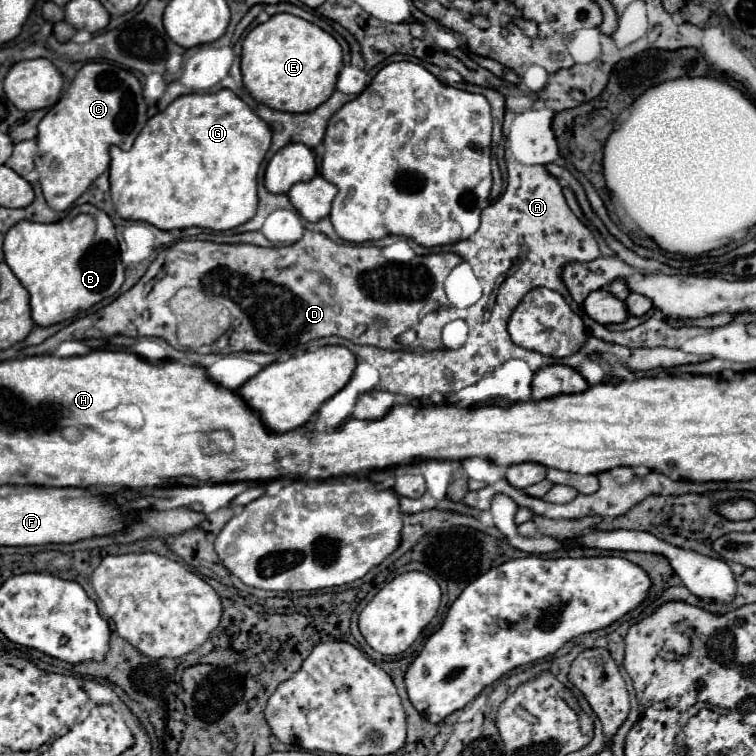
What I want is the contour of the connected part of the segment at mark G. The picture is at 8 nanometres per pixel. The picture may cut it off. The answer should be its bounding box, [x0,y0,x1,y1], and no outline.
[111,91,271,231]

